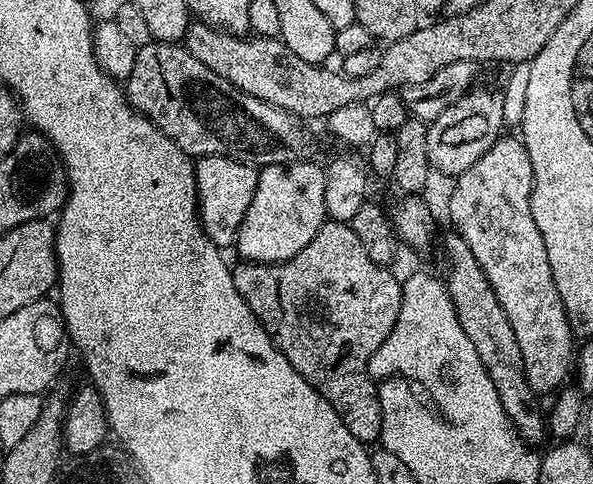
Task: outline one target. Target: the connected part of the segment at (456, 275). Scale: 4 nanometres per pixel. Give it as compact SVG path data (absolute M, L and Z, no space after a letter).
M451 230L443 240L443 256L447 259L447 276L445 283L447 292L451 295L453 306L457 310L457 322L461 322L461 330L465 330L469 342L473 342L473 347L481 357L481 366L489 370L489 379L493 381L493 387L497 390L497 398L501 398L501 406L505 406L505 414L509 414L511 424L515 431L521 434L521 438L527 441L528 445L539 446L543 436L548 435L545 412L539 409L540 397L529 386L525 378L525 366L521 358L521 346L517 346L517 338L513 334L513 326L509 326L509 318L505 318L505 310L501 310L501 302L497 302L497 294L493 294L493 286L489 278L485 278L485 270L477 266L477 258L473 258L473 250L465 246L465 238L461 238L459 233Z

